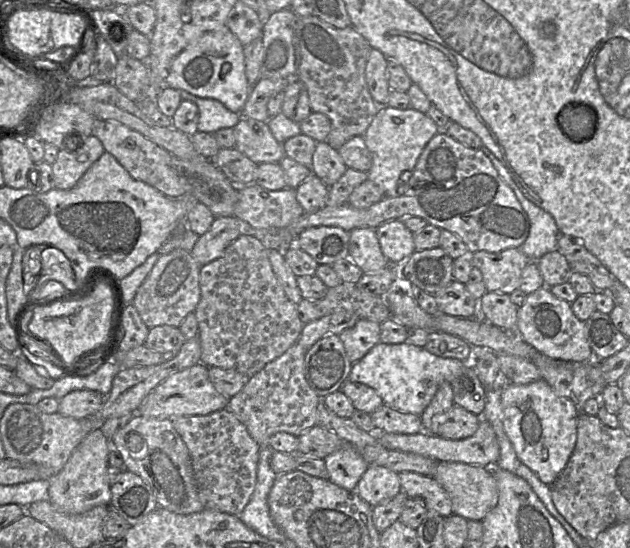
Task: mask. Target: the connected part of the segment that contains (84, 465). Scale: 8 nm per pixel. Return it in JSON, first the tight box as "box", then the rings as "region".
{"box":[49,429,111,514],"region":[[[101,429],[92,430],[75,448],[68,461],[50,481],[49,501],[61,512],[82,514],[95,506],[108,505],[111,501],[110,483],[107,478],[110,441]]]}

